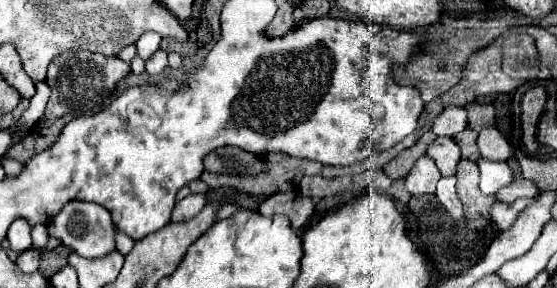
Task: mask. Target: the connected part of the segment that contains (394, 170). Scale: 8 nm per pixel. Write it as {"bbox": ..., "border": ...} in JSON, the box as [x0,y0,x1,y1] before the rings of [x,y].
{"bbox":[383,131,437,179],"border":[[[431,131],[423,133],[423,137],[421,137],[413,147],[405,149],[403,153],[399,153],[393,161],[389,161],[389,163],[383,167],[385,175],[391,177],[391,179],[401,179],[401,177],[405,177],[405,175],[411,171],[413,163],[415,163],[421,155],[425,155],[427,147],[435,141],[435,137],[437,137],[437,135],[431,133]]]}

